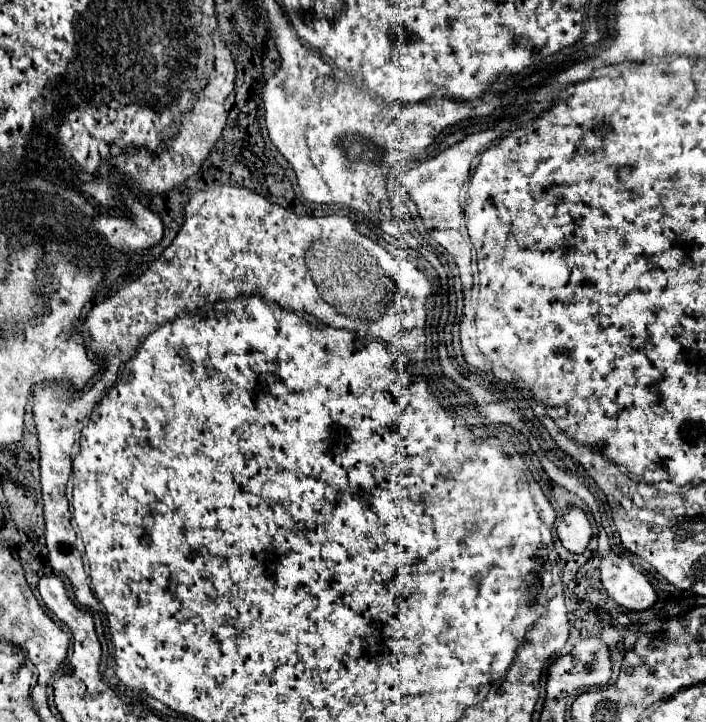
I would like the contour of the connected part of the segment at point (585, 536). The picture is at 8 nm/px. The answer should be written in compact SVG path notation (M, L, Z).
M569 508L563 516L565 524L557 526L557 536L561 544L575 554L581 554L587 550L587 544L591 540L591 524L583 510Z

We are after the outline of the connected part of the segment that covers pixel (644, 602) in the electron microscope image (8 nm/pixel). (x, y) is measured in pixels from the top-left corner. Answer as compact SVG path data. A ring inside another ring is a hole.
M599 528L599 556L601 556L601 582L607 594L629 610L647 610L657 594L647 578L633 568L627 558L617 556L607 544L607 534Z

